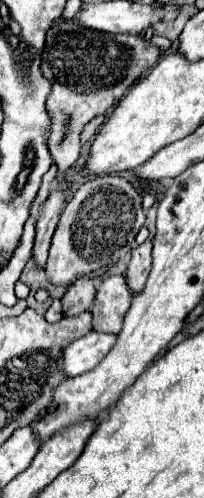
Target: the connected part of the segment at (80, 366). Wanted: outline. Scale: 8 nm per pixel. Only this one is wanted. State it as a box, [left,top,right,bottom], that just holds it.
[64,331,116,377]

